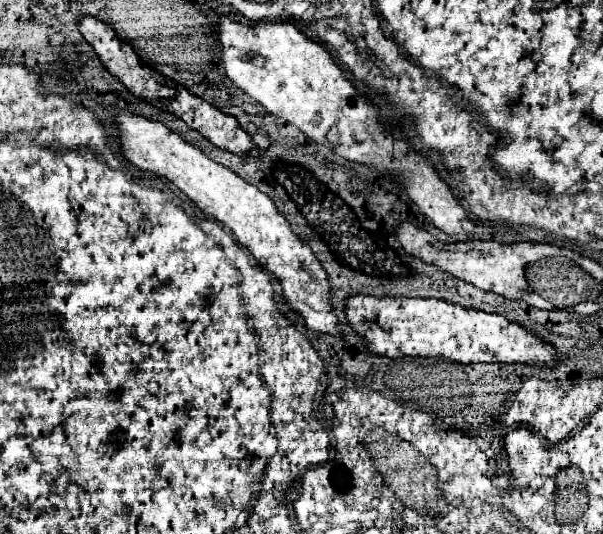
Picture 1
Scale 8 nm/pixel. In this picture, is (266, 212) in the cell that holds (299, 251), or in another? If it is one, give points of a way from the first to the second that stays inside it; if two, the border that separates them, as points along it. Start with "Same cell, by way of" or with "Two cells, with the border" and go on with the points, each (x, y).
Same cell, by way of (297, 248), (274, 220)

